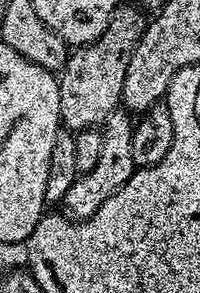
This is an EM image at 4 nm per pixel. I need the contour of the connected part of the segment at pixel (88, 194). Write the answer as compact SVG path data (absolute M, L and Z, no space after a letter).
M117 109L109 113L108 118L102 124L102 157L98 157L98 163L94 169L80 173L70 189L67 189L62 202L65 212L73 220L89 219L114 192L126 185L130 177L138 168L132 156L132 128L134 119L127 110Z

